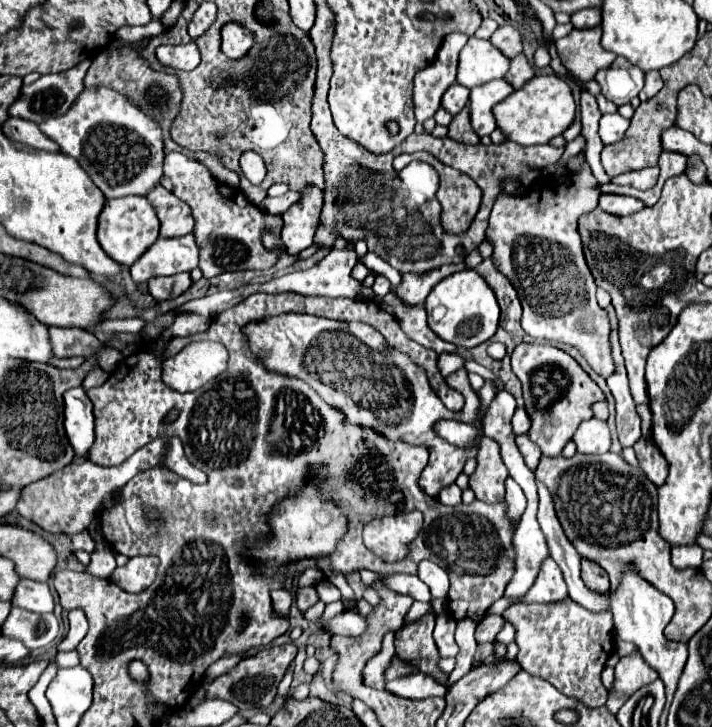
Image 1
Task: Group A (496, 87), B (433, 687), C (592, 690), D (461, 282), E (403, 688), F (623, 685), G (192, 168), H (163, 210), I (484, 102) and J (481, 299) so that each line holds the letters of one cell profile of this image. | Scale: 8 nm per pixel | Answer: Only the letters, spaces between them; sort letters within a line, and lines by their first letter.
A I
B E
C
D J
F
G
H

